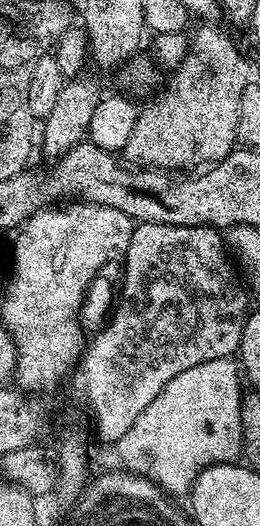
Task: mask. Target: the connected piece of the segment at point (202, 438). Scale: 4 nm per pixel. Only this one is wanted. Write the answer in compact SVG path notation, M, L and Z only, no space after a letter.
M231 358L205 360L205 364L197 364L197 368L185 368L181 376L173 376L173 380L169 380L169 384L165 384L165 388L157 392L157 400L153 400L153 404L149 404L149 408L145 408L145 412L141 412L141 416L133 420L133 428L129 428L125 436L121 436L117 443L118 465L131 475L147 478L168 495L186 495L195 483L196 476L206 466L240 461L243 452L241 404L244 393L241 367L238 361Z

